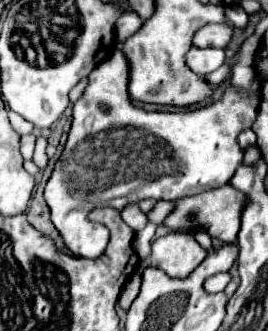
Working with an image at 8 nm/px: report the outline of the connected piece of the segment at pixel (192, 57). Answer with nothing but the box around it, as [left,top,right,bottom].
[186,48,226,74]

